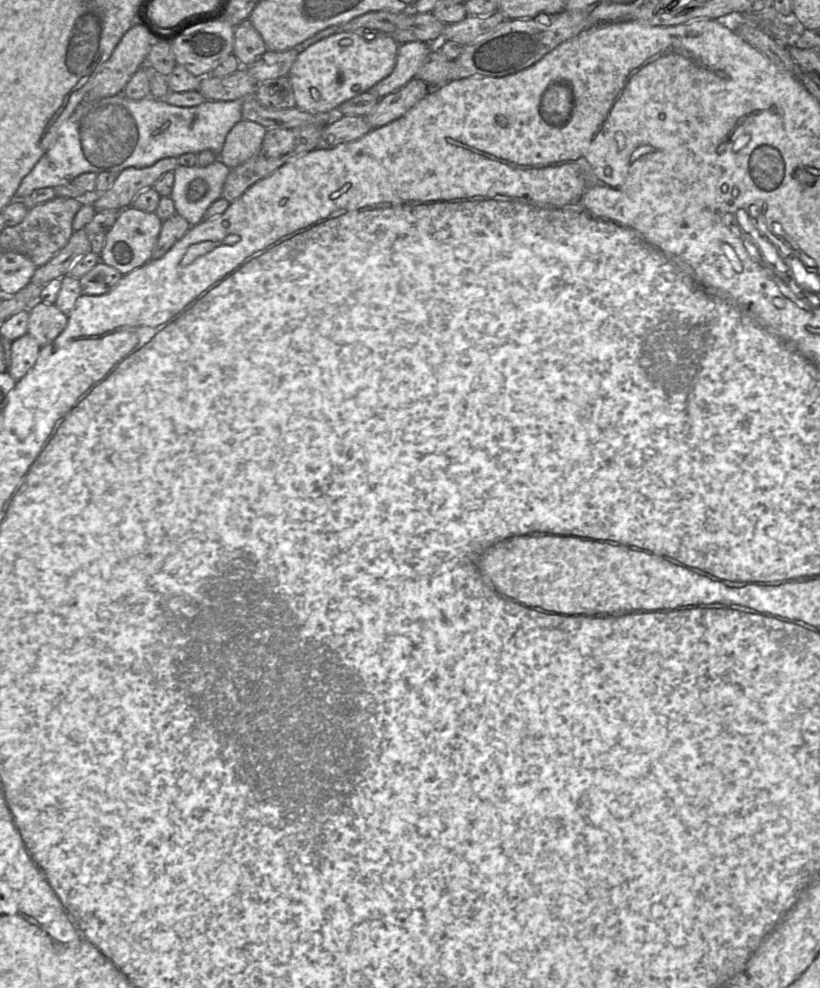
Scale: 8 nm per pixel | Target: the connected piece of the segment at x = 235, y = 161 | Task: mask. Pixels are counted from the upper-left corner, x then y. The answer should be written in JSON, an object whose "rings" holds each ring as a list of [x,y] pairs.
{"rings":[[[240,120],[228,132],[218,160],[230,169],[236,168],[258,153],[266,128],[249,120]]]}

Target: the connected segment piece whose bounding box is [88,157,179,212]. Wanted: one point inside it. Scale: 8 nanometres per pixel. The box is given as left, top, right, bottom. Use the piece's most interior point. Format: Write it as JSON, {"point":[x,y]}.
{"point":[131,181]}

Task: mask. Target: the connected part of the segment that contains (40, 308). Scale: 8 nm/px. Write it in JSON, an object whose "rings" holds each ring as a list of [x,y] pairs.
{"rings":[[[40,300],[29,307],[28,334],[37,339],[42,346],[51,343],[68,324],[68,315],[54,303],[44,303]]]}

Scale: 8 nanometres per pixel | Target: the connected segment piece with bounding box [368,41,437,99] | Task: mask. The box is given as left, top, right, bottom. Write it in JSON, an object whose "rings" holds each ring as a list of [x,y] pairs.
{"rings":[[[421,41],[400,44],[392,73],[374,85],[368,92],[381,99],[408,84],[416,77],[420,66],[435,45],[437,44]]]}

